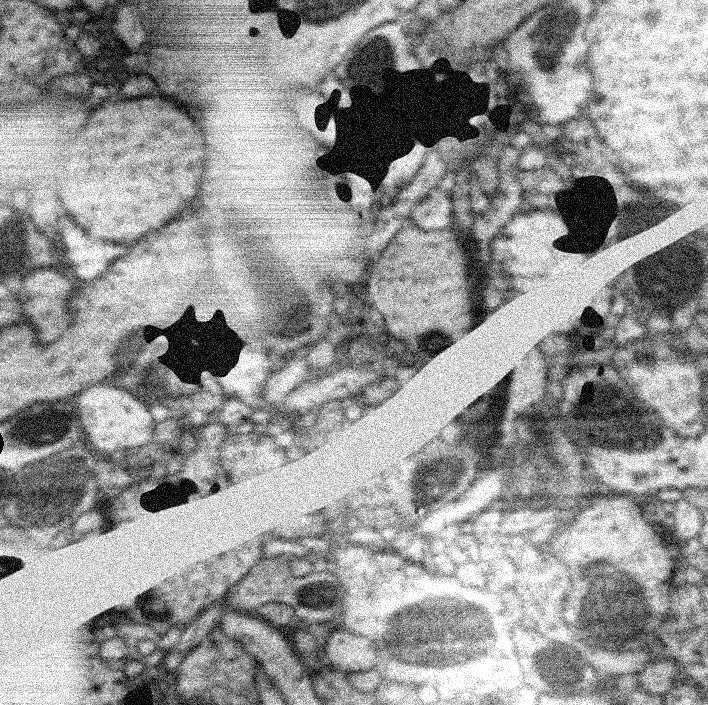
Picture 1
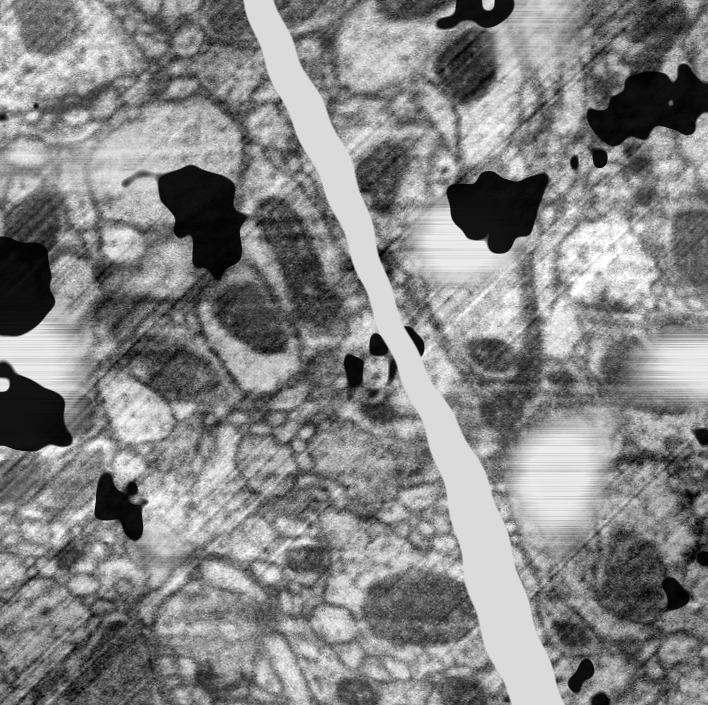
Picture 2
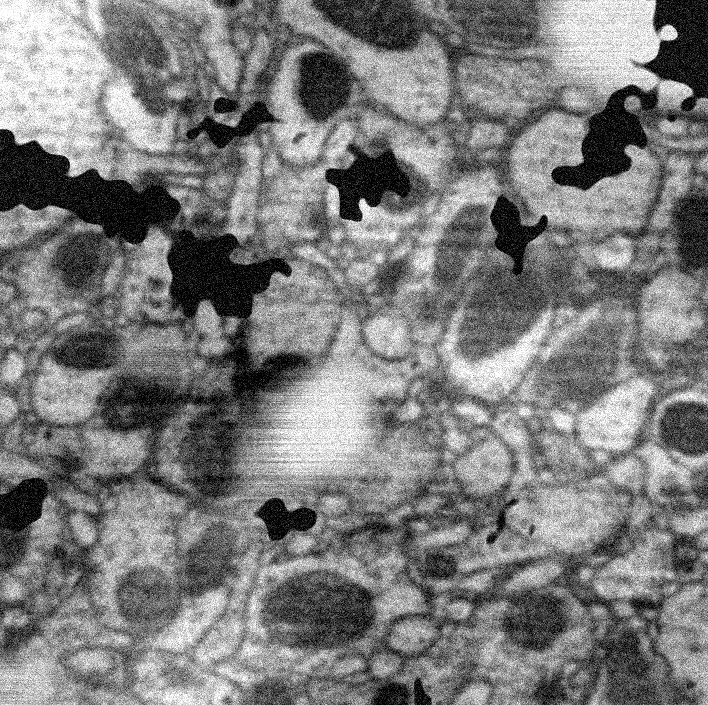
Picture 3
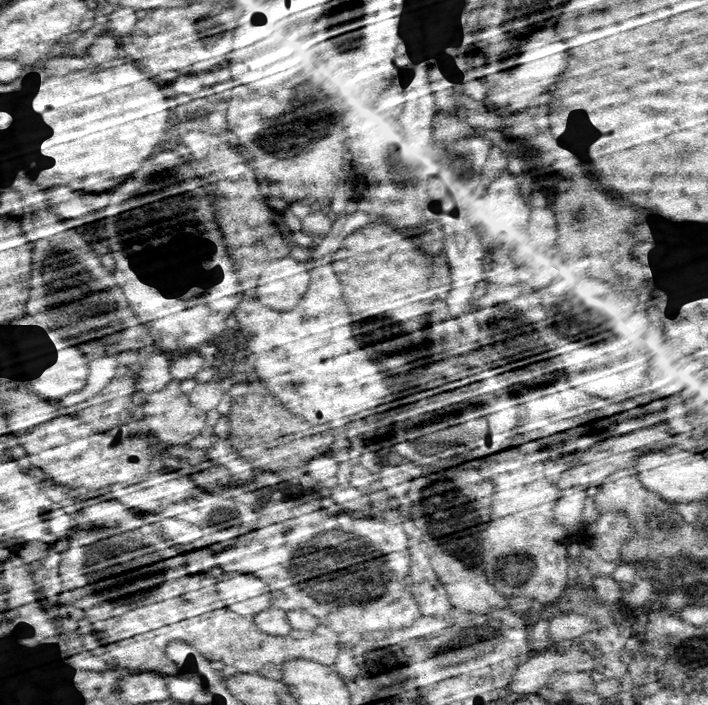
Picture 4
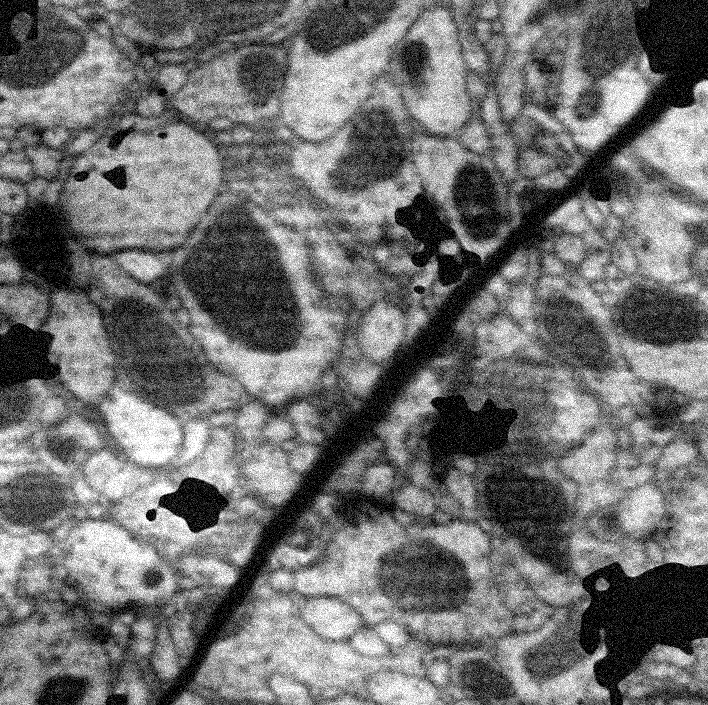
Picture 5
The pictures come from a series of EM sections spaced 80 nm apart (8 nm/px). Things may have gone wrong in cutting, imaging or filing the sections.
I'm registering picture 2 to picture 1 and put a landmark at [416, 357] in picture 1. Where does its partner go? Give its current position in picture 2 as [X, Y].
[470, 363]

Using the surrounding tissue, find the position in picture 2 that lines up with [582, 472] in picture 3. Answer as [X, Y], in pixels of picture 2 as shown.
[166, 464]

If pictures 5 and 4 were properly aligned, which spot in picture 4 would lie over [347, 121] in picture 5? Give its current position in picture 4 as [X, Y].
[291, 81]

